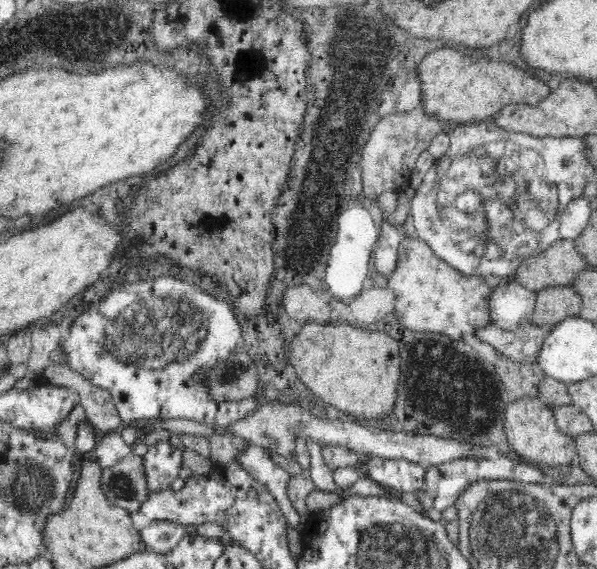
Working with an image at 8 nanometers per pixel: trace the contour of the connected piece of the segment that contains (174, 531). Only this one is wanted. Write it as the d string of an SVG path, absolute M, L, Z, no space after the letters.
M151 521L148 526L140 530L146 550L156 552L170 552L177 546L186 533L186 527L172 521Z

